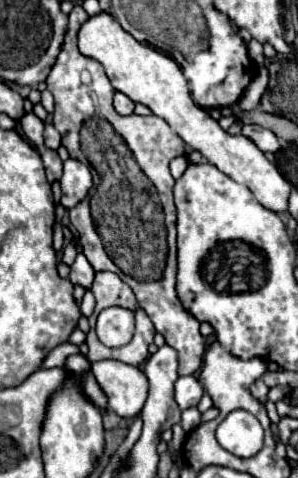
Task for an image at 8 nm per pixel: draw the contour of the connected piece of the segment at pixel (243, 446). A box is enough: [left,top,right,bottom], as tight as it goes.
[217,411,263,459]

